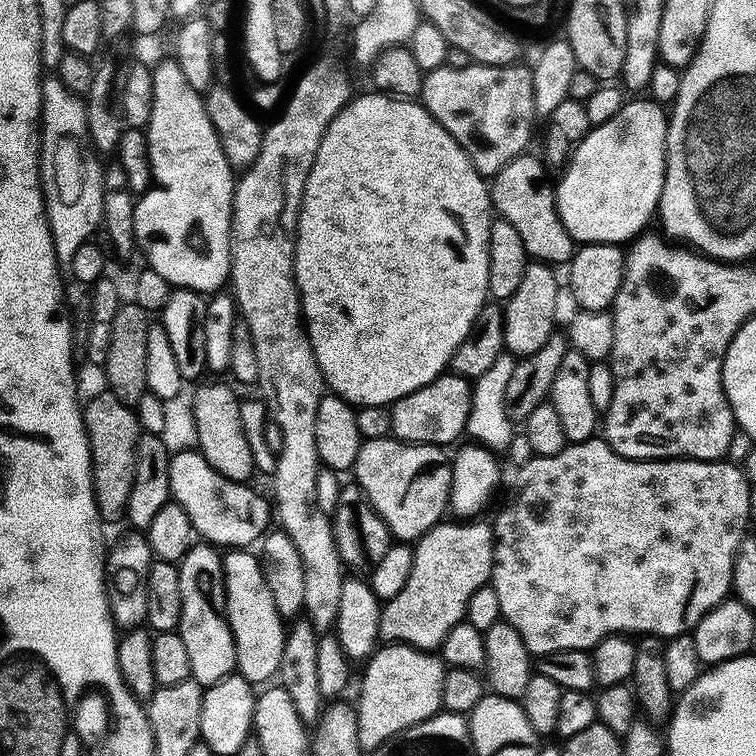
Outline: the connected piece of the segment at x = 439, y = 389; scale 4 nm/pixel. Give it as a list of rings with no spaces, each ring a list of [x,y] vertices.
[[[455,374],[439,376],[430,386],[391,405],[391,435],[404,444],[449,446],[468,431],[473,385]]]

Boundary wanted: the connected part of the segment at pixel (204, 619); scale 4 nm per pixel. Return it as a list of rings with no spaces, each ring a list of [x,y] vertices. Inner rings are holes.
[[[200,542],[185,554],[178,567],[182,592],[182,614],[178,631],[190,653],[192,679],[207,690],[237,671],[236,643],[228,621],[224,556],[213,545]]]

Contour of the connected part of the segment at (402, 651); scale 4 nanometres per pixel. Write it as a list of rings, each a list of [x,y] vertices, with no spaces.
[[[388,644],[367,661],[365,668],[368,669],[365,670],[364,681],[360,684],[360,704],[358,703],[356,708],[358,739],[362,741],[365,753],[374,754],[386,742],[390,742],[390,738],[441,715],[444,706],[442,690],[446,665],[439,655],[420,652],[409,644]]]

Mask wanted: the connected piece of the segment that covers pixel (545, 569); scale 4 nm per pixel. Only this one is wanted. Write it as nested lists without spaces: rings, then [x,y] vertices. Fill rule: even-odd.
[[[603,438],[569,444],[562,454],[554,454],[554,458],[537,456],[529,461],[516,480],[516,489],[512,492],[508,509],[494,520],[496,569],[492,572],[490,586],[498,594],[503,621],[522,634],[533,657],[549,656],[566,650],[591,653],[607,636],[661,636],[664,642],[674,640],[678,636],[695,633],[702,618],[729,599],[736,555],[749,535],[748,519],[754,516],[750,510],[754,488],[748,483],[743,467],[731,462],[710,460],[627,460]]]

